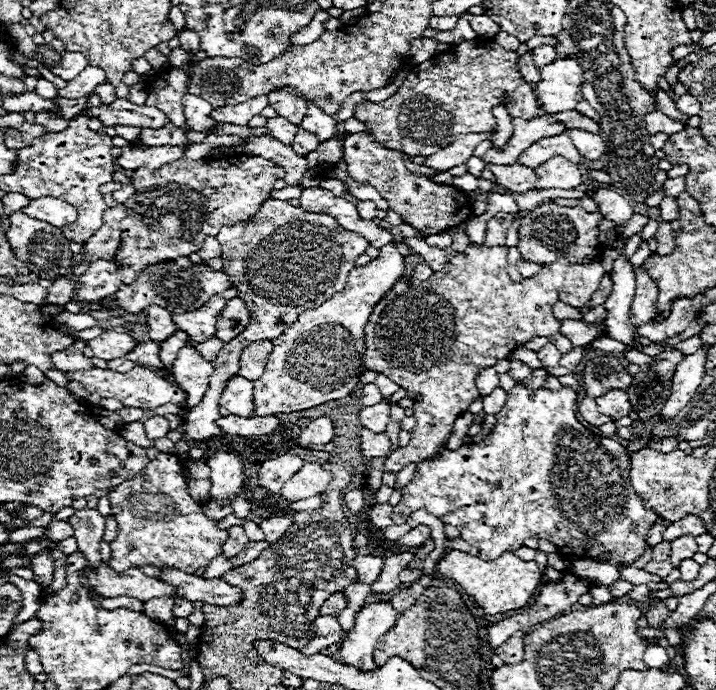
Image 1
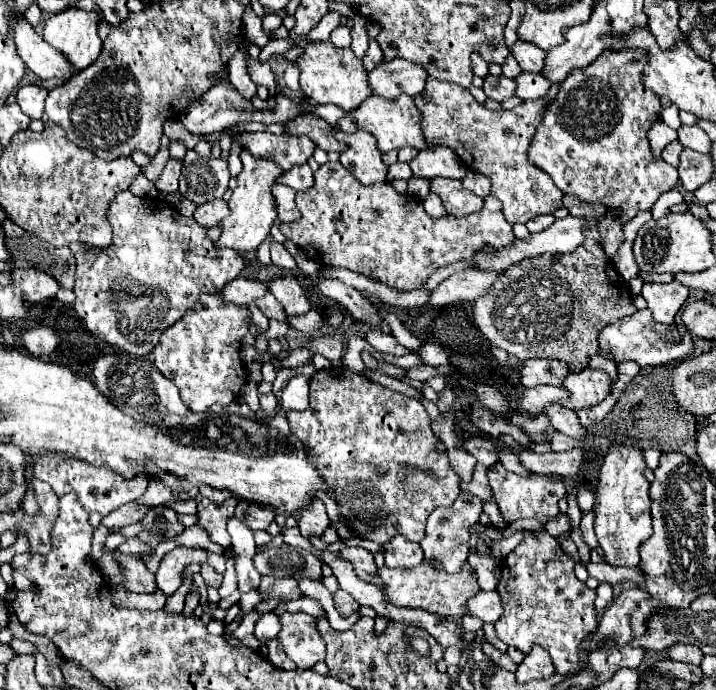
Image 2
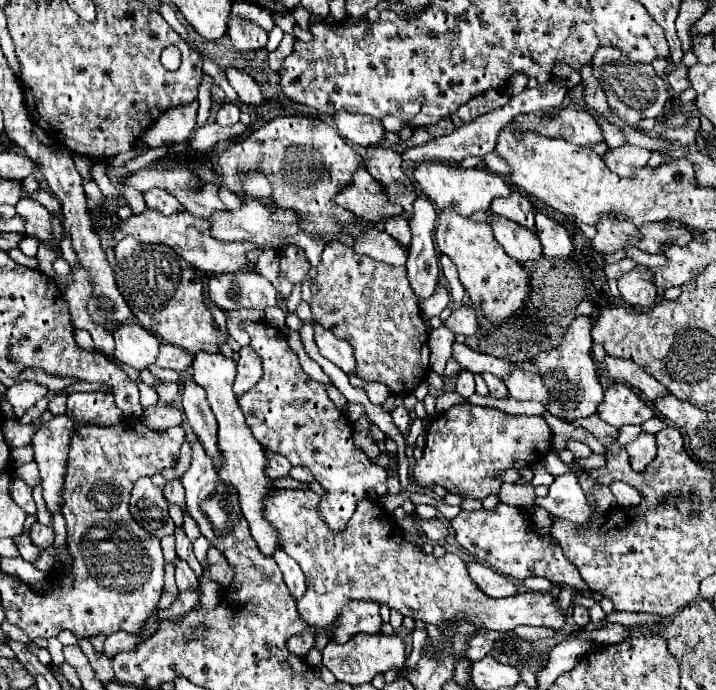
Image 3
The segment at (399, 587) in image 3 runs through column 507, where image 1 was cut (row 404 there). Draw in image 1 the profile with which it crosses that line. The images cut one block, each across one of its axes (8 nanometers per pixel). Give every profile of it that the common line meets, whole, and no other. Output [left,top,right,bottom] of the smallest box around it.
[596,390,632,420]

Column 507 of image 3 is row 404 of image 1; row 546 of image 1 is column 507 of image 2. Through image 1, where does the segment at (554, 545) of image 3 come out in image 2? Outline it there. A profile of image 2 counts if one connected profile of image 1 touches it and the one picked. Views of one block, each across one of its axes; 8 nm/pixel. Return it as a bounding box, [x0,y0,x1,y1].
[490,464,598,672]

